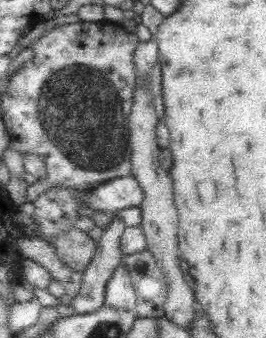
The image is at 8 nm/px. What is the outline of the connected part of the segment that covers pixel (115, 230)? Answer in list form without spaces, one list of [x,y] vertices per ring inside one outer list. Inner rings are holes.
[[[112,214],[111,217],[109,226],[103,229],[95,245],[93,260],[83,271],[83,286],[71,301],[71,306],[79,314],[89,314],[101,308],[107,281],[122,264],[121,237],[128,227],[123,219]]]

